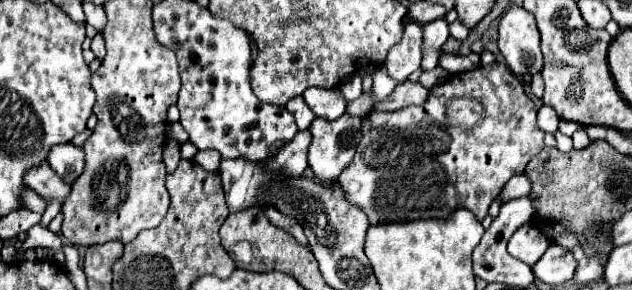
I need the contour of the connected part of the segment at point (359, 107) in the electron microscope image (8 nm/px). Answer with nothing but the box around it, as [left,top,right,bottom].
[347,91,373,117]

